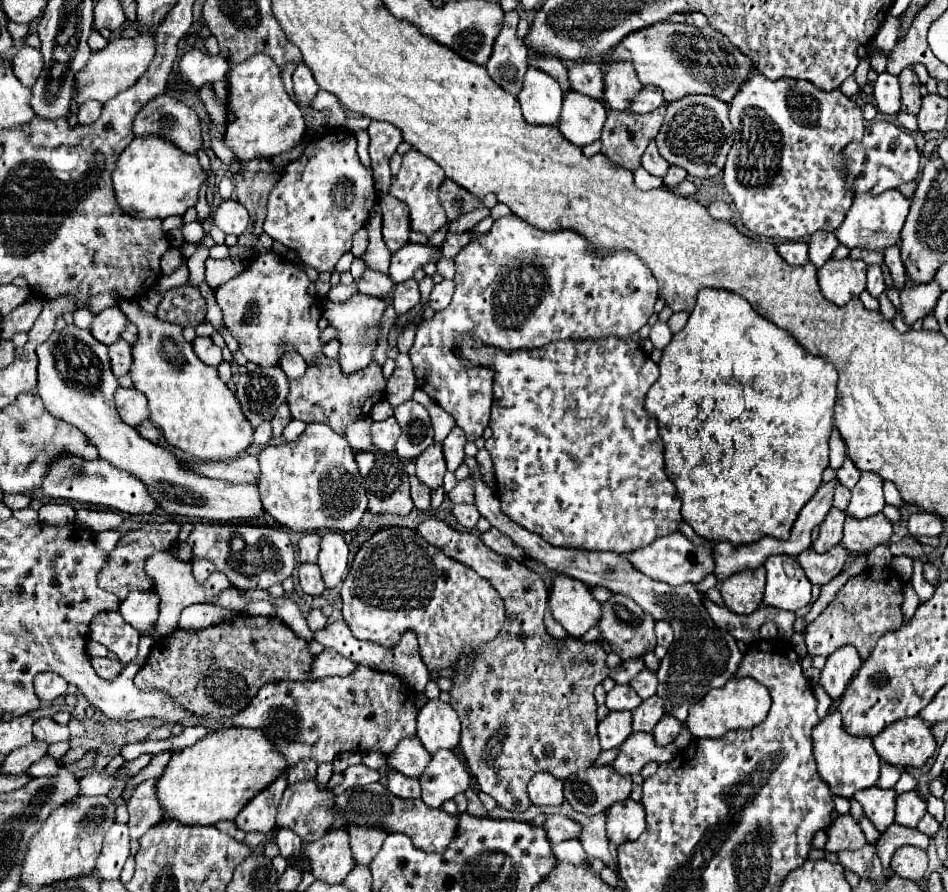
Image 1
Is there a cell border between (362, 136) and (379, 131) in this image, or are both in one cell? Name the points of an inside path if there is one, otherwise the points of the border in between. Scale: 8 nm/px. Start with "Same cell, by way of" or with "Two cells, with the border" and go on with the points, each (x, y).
Two cells, with the border (368, 130), (368, 134), (370, 135), (369, 151), (370, 158), (372, 159), (371, 168)

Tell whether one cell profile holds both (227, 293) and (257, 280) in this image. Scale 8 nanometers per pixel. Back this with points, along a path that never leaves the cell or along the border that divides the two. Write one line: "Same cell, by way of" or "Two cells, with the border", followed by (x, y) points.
Same cell, by way of (242, 288)

